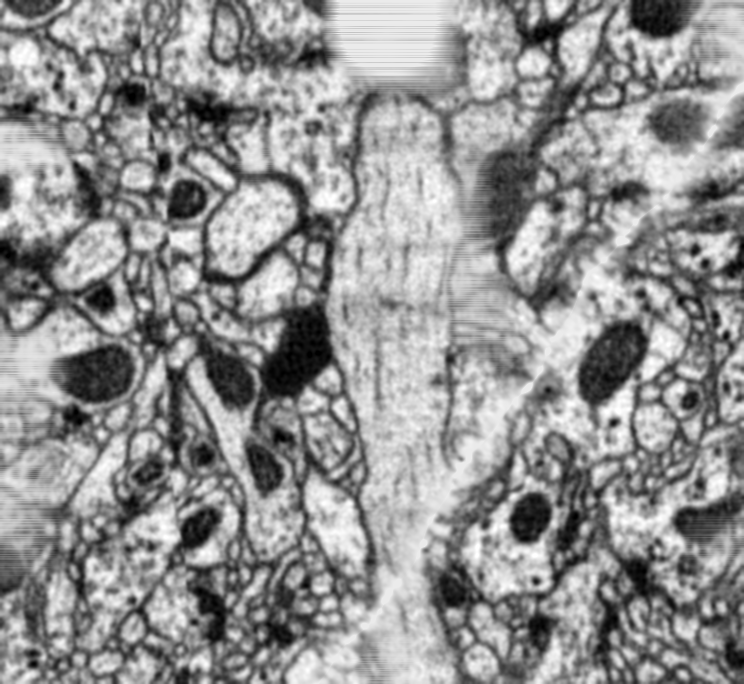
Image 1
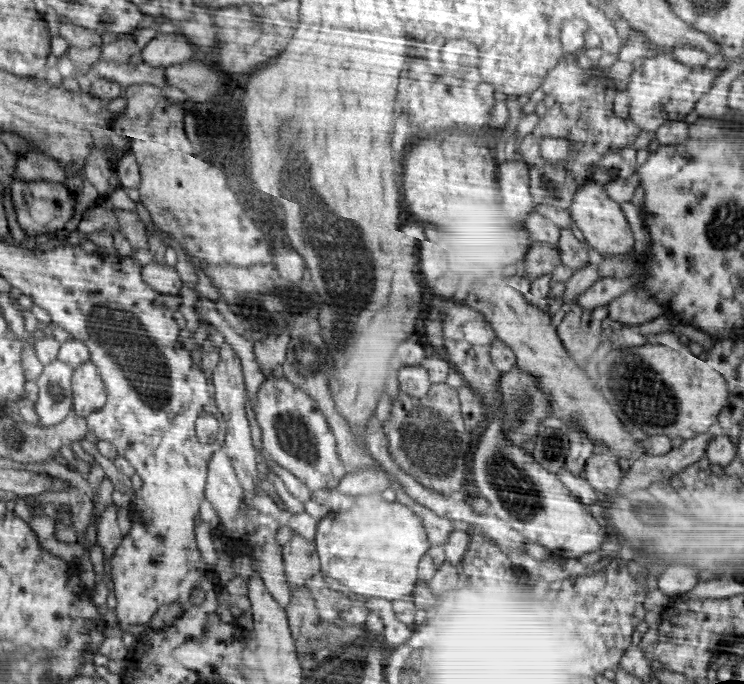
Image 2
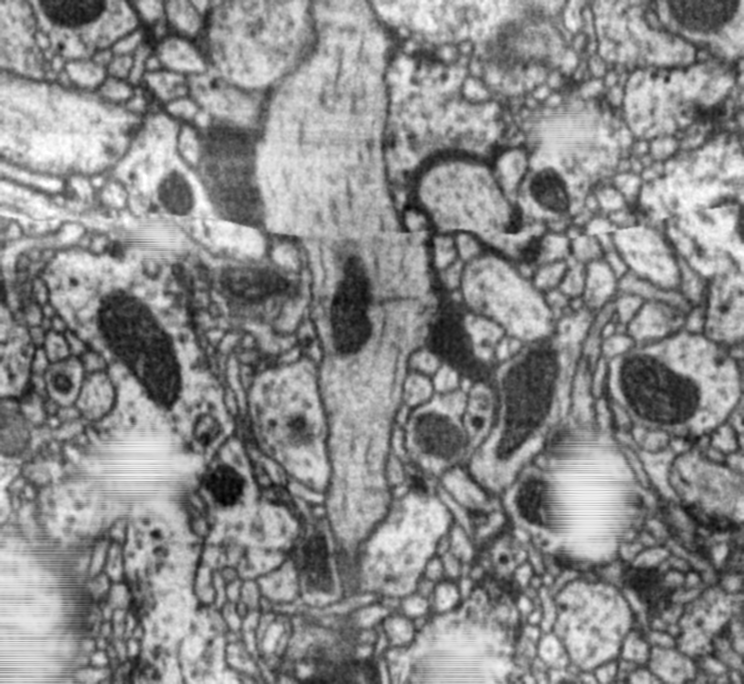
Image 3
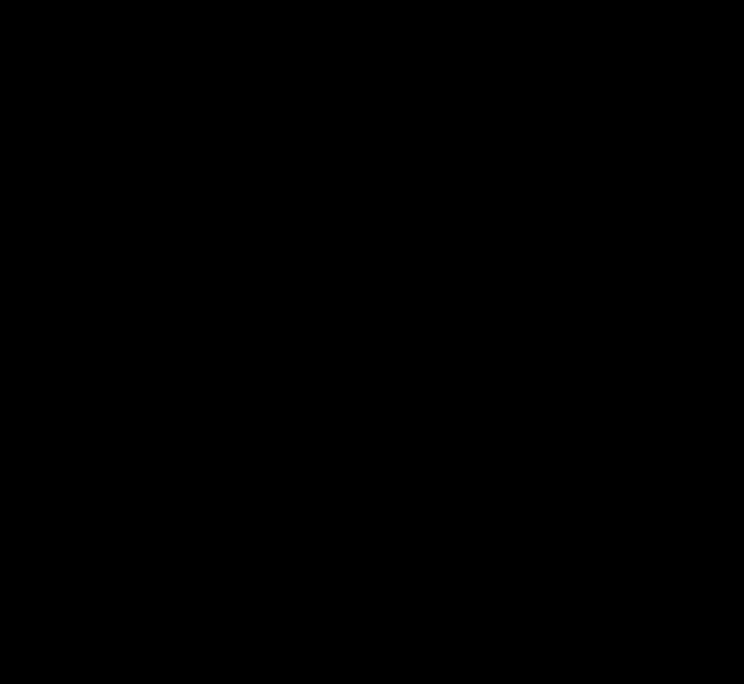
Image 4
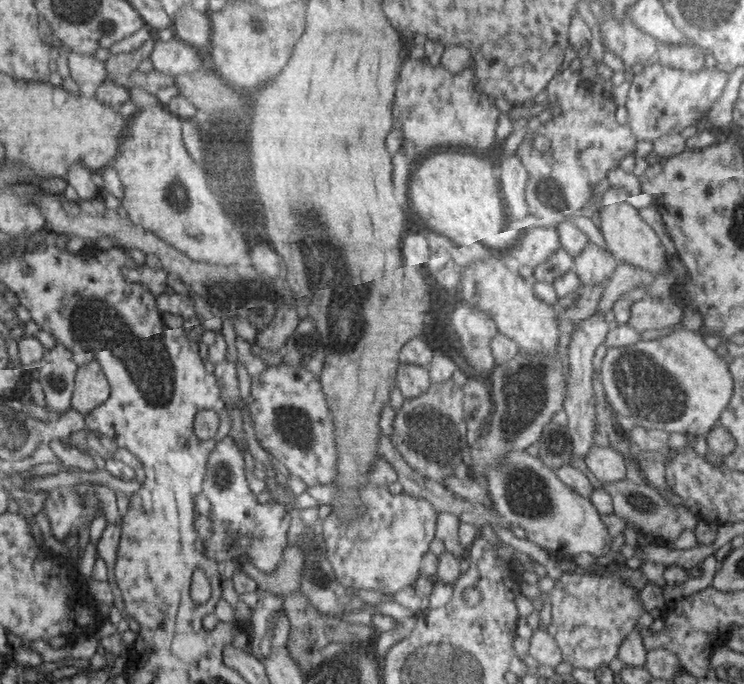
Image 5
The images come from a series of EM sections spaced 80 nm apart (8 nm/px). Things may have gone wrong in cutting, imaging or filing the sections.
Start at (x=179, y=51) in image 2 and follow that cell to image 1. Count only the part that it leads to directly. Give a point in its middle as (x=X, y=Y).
(x=533, y=64)

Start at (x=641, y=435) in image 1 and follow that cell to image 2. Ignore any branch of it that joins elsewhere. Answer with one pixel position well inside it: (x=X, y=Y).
(x=89, y=395)

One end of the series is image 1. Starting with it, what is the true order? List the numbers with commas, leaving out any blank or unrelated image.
1, 3, 5, 2

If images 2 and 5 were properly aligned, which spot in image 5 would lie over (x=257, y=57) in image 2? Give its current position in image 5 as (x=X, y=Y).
(x=257, y=64)

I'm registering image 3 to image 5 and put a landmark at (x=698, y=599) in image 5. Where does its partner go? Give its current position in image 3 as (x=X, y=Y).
(x=702, y=602)

